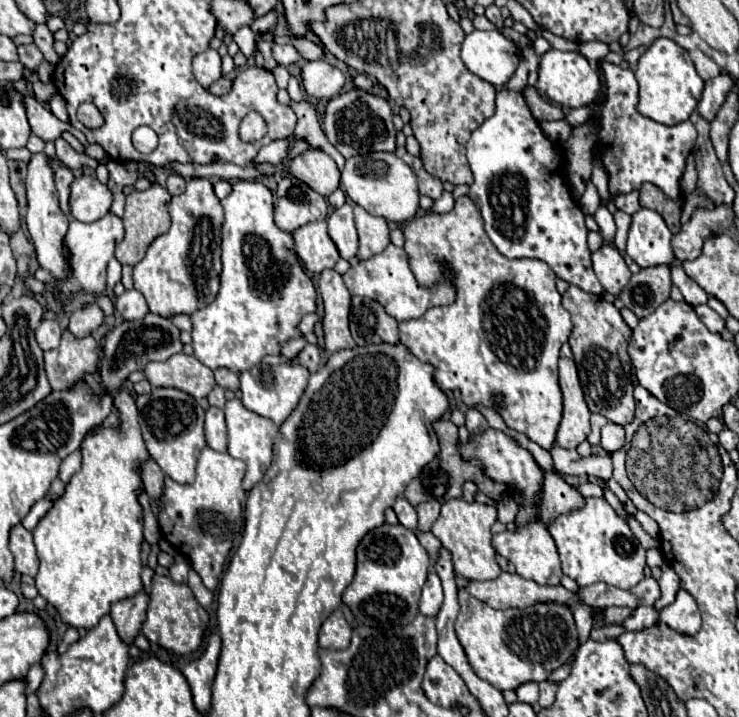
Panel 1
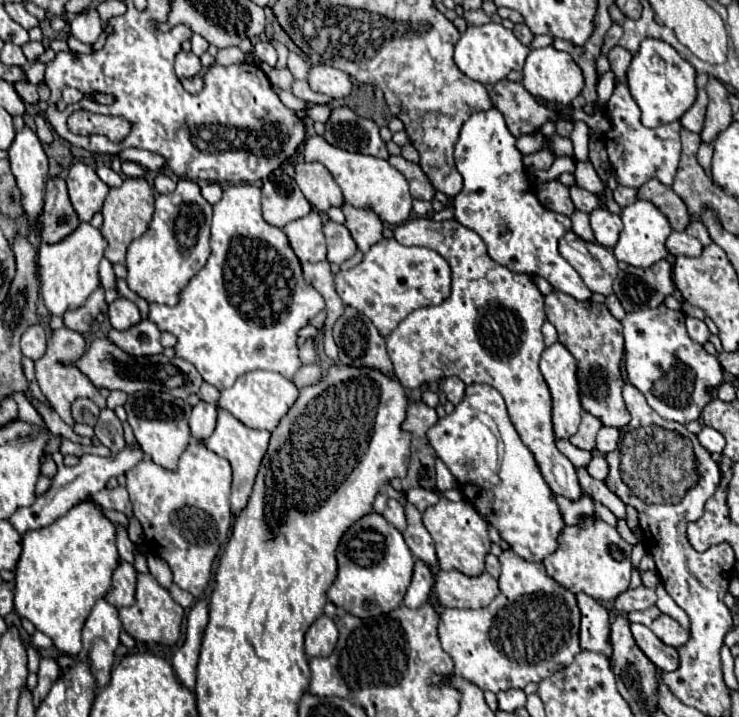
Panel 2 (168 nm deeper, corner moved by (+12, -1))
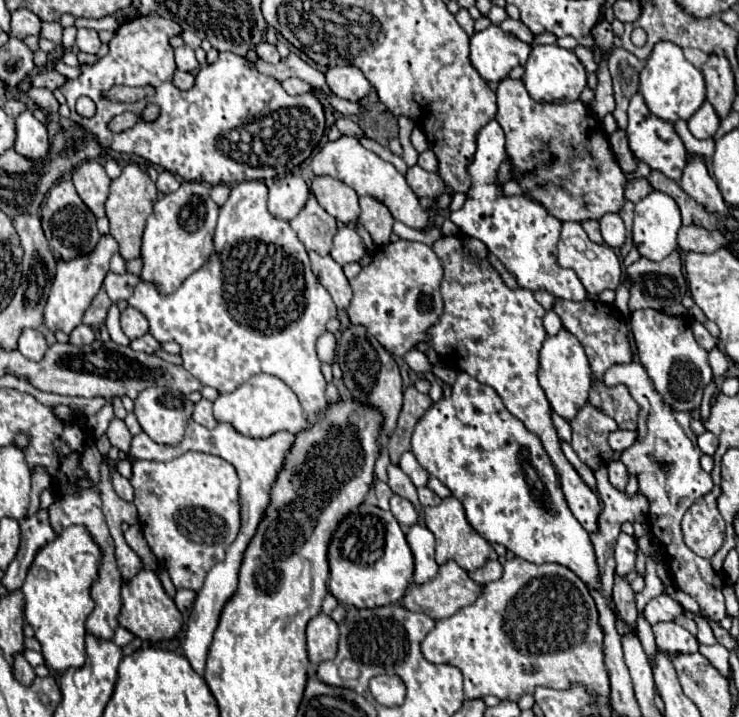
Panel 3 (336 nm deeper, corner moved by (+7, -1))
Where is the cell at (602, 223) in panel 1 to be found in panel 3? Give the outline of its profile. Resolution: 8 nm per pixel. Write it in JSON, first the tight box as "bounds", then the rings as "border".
{"bounds":[599,212,627,248],"border":[[[613,212],[605,214],[599,220],[599,224],[601,224],[601,234],[603,234],[603,240],[607,246],[611,246],[611,248],[623,246],[623,242],[627,240],[627,228],[619,214],[613,214]]]}

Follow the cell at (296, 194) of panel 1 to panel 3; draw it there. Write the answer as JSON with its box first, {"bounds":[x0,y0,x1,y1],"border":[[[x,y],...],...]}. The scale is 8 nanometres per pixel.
{"bounds":[269,174,309,220],"border":[[[287,174],[269,184],[269,212],[279,220],[293,220],[307,204],[309,186],[301,176]]]}

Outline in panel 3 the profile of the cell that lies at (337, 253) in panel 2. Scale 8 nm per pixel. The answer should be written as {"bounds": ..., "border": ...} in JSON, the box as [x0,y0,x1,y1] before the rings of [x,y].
{"bounds":[331,226,367,266],"border":[[[339,226],[335,240],[333,240],[331,258],[335,262],[339,262],[341,266],[345,266],[349,262],[357,262],[365,252],[367,252],[367,248],[365,248],[363,240],[359,238],[359,234],[351,226]]]}

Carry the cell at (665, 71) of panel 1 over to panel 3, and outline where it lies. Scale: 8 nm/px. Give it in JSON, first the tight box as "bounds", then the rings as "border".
{"bounds":[639,42,705,122],"border":[[[657,42],[645,68],[639,74],[639,92],[645,98],[647,108],[667,122],[689,120],[697,108],[705,102],[705,80],[701,70],[697,70],[685,56],[683,50],[673,42]]]}

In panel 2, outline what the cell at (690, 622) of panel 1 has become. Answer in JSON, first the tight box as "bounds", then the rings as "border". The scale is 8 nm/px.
{"bounds":[650,614,688,648],"border":[[[662,614],[660,618],[656,618],[652,624],[650,624],[650,630],[668,646],[674,646],[674,648],[680,648],[688,642],[688,632],[670,616]]]}

